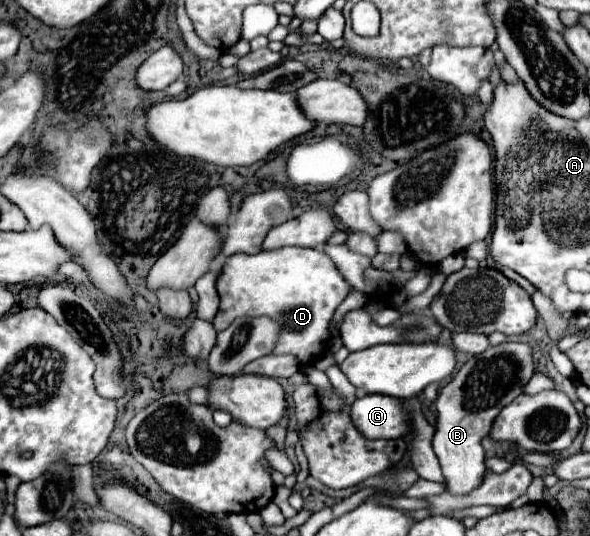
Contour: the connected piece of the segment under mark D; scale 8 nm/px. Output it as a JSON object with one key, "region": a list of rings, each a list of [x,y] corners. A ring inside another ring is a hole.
{"region":[[[282,247],[276,251],[260,251],[256,255],[236,253],[226,257],[224,267],[218,275],[216,289],[220,295],[220,309],[214,317],[214,329],[224,331],[234,319],[238,317],[272,317],[274,321],[282,323],[282,333],[278,337],[278,343],[272,351],[272,355],[294,355],[302,365],[308,365],[322,357],[328,351],[330,343],[330,331],[328,325],[332,321],[332,315],[336,307],[346,299],[350,293],[350,285],[334,271],[334,263],[326,259],[324,251],[318,249],[302,249],[302,247]]]}

